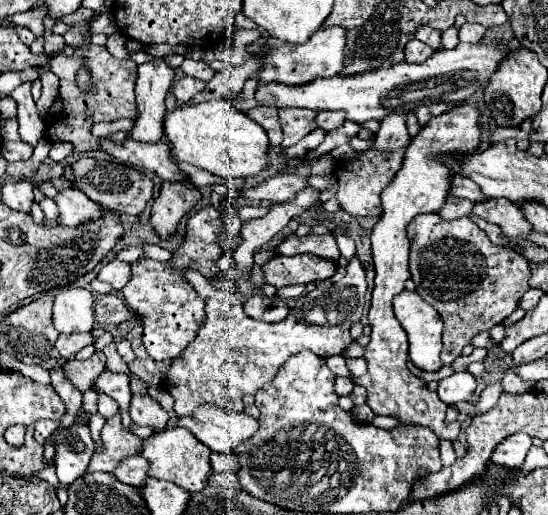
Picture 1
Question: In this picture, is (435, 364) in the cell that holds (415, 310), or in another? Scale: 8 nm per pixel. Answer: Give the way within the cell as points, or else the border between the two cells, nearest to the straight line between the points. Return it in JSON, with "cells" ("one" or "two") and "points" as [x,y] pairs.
{"cells":"one","points":[[419,340]]}

